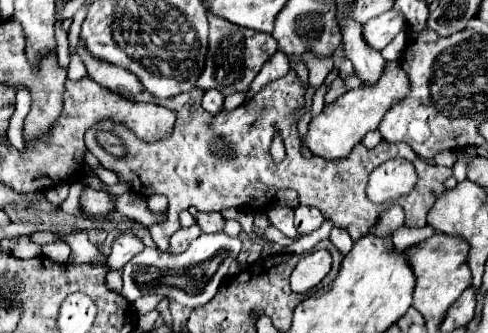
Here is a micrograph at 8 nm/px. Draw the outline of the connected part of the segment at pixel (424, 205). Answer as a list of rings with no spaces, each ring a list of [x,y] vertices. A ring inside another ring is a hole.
[[[80,41],[78,55],[80,55],[82,63],[86,65],[88,77],[92,81],[96,81],[98,85],[122,95],[128,101],[134,101],[134,103],[148,101],[148,103],[156,103],[156,105],[176,111],[176,117],[178,117],[176,125],[164,141],[146,143],[146,141],[138,139],[126,125],[120,125],[118,131],[112,131],[112,133],[118,133],[122,137],[122,141],[126,141],[126,145],[130,149],[128,161],[114,161],[102,147],[98,147],[94,137],[90,137],[90,135],[84,137],[88,151],[100,161],[100,165],[104,169],[114,171],[118,175],[120,183],[134,187],[134,191],[138,195],[162,193],[168,197],[170,207],[168,207],[166,221],[156,223],[148,229],[154,245],[162,251],[168,251],[170,235],[180,229],[180,221],[178,221],[180,211],[188,209],[190,205],[196,205],[198,211],[206,211],[206,213],[222,211],[228,207],[246,207],[246,209],[264,213],[266,209],[270,209],[274,205],[274,195],[280,189],[294,189],[298,193],[300,205],[318,207],[322,211],[324,219],[332,221],[334,227],[348,231],[352,241],[358,241],[360,237],[370,233],[370,229],[378,223],[380,213],[388,209],[388,203],[372,205],[372,201],[366,197],[368,175],[372,173],[372,169],[382,165],[386,159],[394,159],[396,155],[414,159],[414,167],[418,173],[418,183],[416,183],[414,191],[410,195],[406,195],[404,199],[400,199],[398,205],[404,209],[408,227],[424,227],[430,207],[446,191],[444,181],[452,175],[450,167],[438,167],[434,163],[422,161],[408,145],[388,143],[388,141],[382,141],[374,149],[366,149],[362,143],[358,143],[352,149],[350,157],[338,159],[338,161],[326,161],[320,157],[304,159],[300,155],[300,141],[298,141],[298,127],[296,127],[298,121],[294,119],[294,113],[298,113],[304,107],[306,89],[294,69],[290,69],[284,77],[270,81],[246,105],[242,105],[230,113],[222,111],[218,115],[212,115],[202,109],[200,101],[202,101],[204,91],[202,89],[198,91],[198,87],[194,87],[190,93],[180,93],[172,99],[158,99],[150,91],[146,91],[142,87],[140,79],[134,73],[130,73],[128,69],[92,57],[86,51],[84,41]],[[276,133],[280,133],[284,147],[286,147],[286,157],[280,163],[274,163],[272,155],[270,155],[270,145],[272,145],[272,139]],[[218,137],[224,137],[228,143],[234,145],[234,149],[236,149],[234,157],[210,155],[208,145],[210,145],[210,141],[214,141]]]

